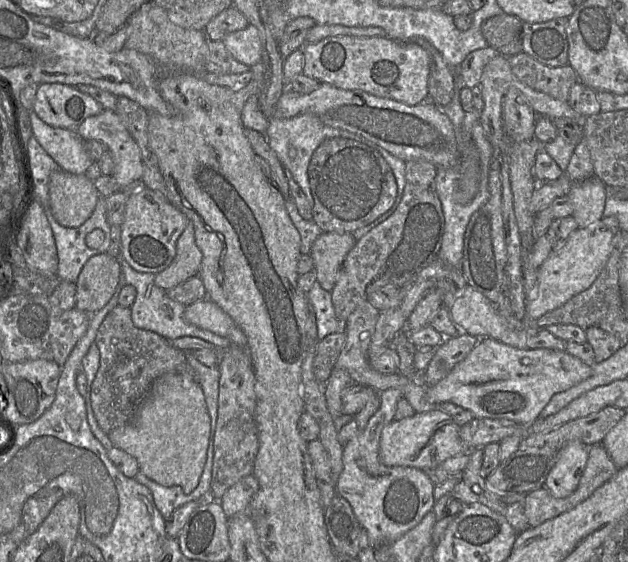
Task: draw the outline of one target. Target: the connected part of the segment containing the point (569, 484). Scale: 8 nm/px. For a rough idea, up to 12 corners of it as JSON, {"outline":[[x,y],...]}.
{"outline":[[574,440],[560,449],[544,484],[552,496],[575,491],[589,447]]}

